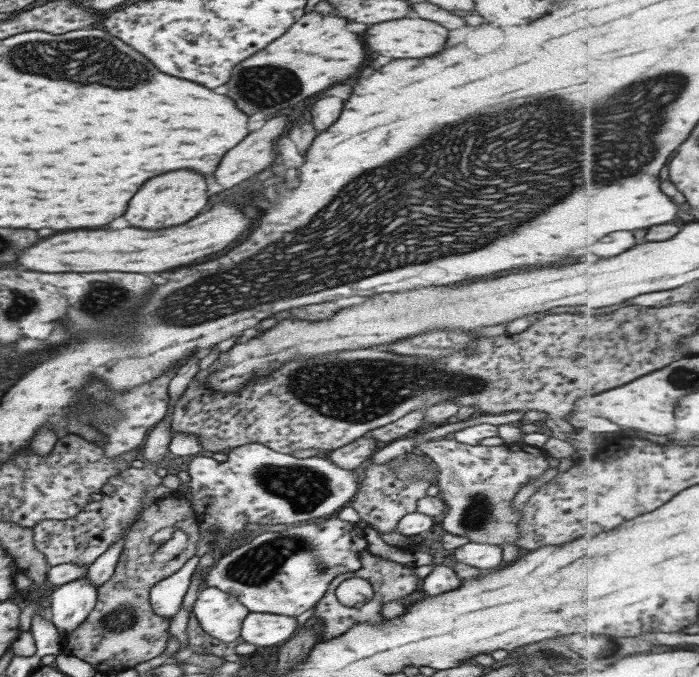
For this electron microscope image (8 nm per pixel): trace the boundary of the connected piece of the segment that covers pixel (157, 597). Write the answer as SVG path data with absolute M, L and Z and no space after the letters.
M193 555L183 566L167 578L160 579L148 592L150 607L155 614L170 619L180 608L189 578L197 566L198 556Z

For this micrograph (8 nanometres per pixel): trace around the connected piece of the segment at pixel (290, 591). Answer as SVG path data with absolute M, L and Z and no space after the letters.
M329 516L319 523L305 522L288 527L287 530L264 532L221 555L208 570L203 571L202 586L218 588L230 594L251 612L296 617L314 606L337 575L359 570L358 554L367 550L363 536L363 529L350 522L343 522L336 516Z

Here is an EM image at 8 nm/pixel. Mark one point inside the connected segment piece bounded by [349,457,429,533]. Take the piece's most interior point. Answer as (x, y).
(381, 499)

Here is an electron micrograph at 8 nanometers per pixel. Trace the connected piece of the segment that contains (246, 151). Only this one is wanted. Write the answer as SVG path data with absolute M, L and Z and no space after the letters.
M277 116L263 124L263 128L247 134L237 146L233 146L223 158L221 166L215 168L215 182L227 190L241 180L261 172L273 160L273 142L283 134L285 118Z

